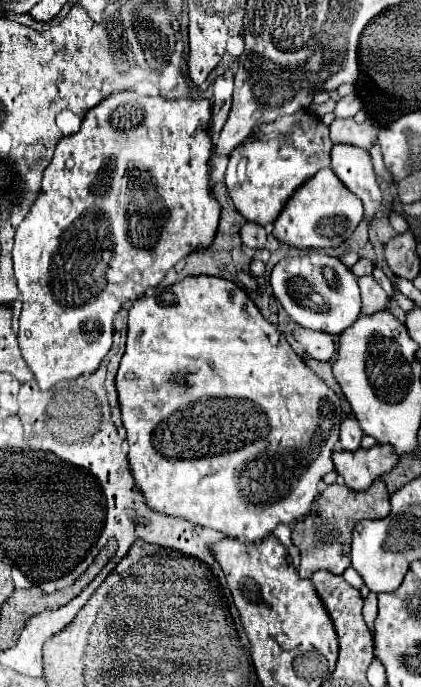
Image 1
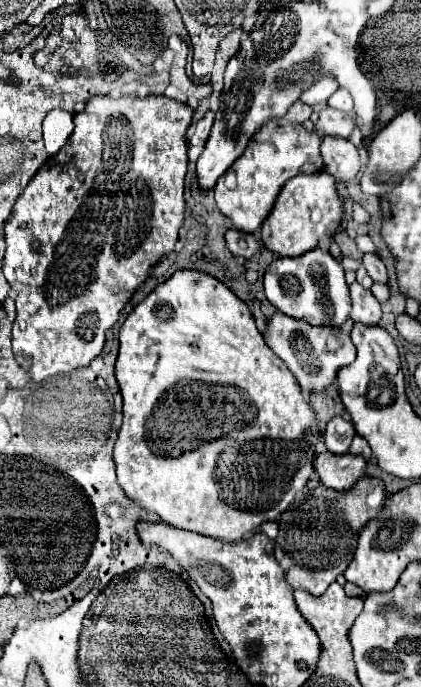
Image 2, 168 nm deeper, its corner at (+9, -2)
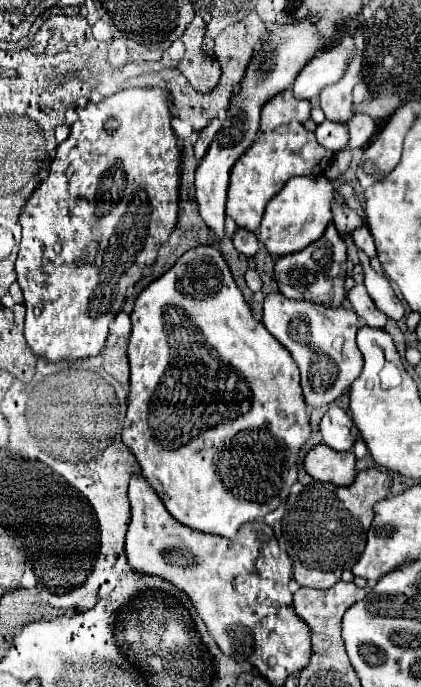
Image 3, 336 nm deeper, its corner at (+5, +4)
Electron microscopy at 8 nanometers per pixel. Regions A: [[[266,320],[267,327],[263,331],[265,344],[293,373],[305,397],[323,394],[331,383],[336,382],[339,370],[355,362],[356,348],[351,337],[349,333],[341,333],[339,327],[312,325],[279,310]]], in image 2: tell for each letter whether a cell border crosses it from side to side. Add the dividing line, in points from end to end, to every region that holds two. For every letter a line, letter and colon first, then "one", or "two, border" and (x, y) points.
A: one

